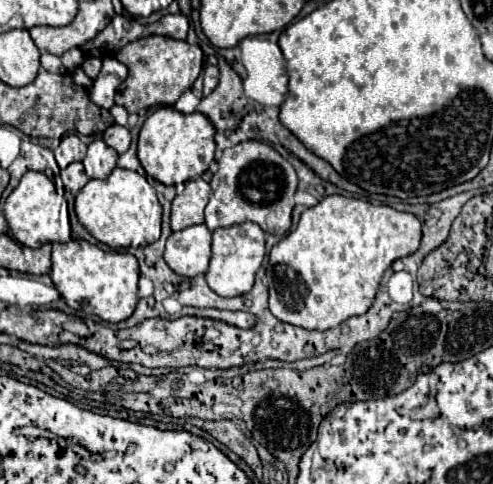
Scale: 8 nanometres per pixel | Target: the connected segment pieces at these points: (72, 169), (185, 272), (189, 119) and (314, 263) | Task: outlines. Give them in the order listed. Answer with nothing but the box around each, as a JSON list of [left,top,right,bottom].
[[61,162,89,194],[165,224,211,278],[139,106,215,186],[267,194,421,330]]

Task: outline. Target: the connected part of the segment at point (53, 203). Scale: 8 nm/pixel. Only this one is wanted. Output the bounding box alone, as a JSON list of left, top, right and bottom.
[3,168,111,250]

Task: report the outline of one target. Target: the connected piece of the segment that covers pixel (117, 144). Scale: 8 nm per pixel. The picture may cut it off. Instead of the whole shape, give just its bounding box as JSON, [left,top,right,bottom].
[103,124,131,154]

